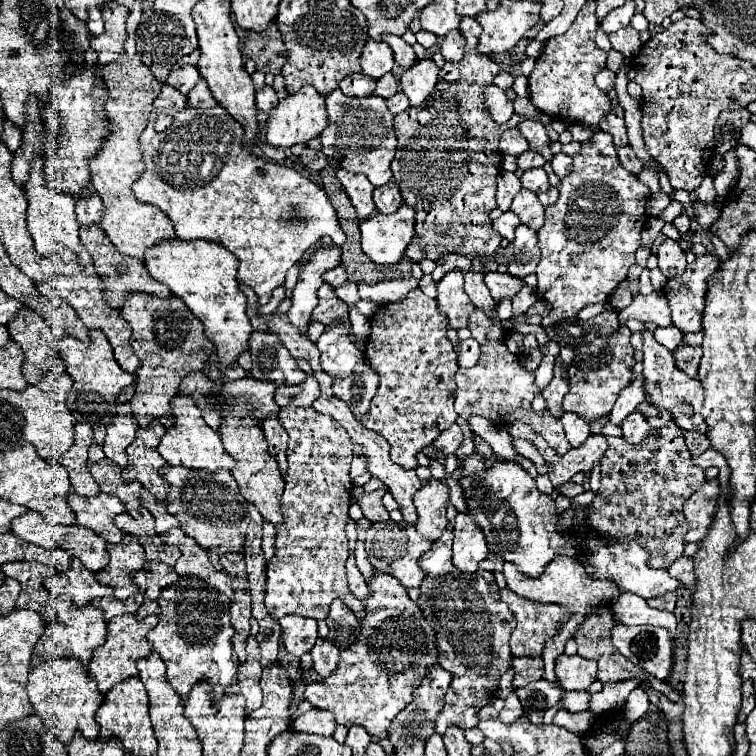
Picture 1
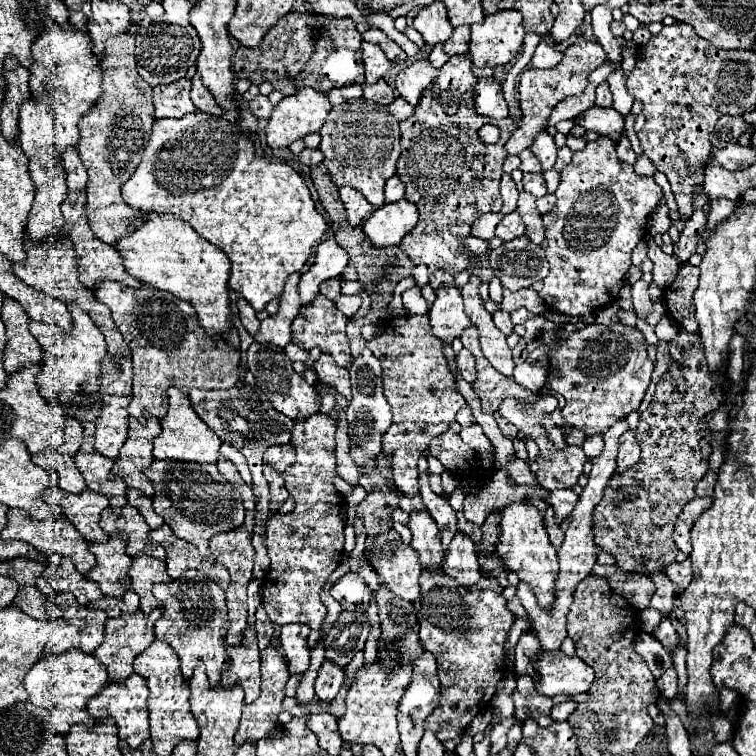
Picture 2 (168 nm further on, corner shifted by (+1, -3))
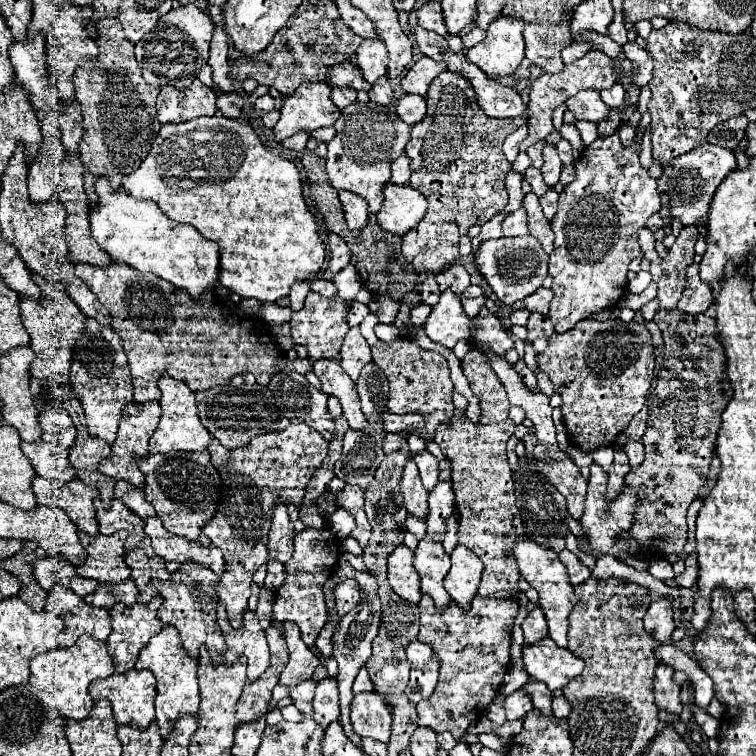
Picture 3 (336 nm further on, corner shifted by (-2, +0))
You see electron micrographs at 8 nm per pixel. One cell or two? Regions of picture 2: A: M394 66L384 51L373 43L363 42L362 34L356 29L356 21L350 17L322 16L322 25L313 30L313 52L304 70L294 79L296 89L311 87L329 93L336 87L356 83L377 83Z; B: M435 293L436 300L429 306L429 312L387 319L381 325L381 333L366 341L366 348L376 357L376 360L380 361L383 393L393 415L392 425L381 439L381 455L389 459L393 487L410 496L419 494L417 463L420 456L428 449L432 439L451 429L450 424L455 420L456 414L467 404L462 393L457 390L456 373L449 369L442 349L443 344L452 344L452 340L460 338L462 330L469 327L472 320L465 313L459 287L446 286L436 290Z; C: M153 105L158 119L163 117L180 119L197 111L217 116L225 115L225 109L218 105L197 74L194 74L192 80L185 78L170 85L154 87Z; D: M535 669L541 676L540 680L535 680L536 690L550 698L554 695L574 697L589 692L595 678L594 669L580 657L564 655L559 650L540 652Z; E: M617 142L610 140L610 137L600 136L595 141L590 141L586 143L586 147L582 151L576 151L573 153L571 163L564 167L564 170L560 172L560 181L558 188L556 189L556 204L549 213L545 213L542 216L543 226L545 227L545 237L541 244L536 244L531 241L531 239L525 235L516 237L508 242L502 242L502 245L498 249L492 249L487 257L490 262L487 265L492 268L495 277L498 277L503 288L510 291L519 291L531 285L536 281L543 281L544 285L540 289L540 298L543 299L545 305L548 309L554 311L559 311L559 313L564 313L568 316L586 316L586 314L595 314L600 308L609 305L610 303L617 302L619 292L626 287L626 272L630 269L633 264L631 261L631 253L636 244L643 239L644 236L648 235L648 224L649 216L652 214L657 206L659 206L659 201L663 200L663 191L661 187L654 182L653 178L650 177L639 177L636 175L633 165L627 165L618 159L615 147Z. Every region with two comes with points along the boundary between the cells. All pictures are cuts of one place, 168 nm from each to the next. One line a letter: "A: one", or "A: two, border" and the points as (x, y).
A: two, border (363, 42), (361, 44), (361, 59), (364, 67), (365, 81)
B: two, border (429, 312), (431, 330), (443, 343)
C: two, border (191, 80), (190, 99), (197, 110)
D: one
E: two, border (541, 244), (548, 265), (548, 271), (543, 280)

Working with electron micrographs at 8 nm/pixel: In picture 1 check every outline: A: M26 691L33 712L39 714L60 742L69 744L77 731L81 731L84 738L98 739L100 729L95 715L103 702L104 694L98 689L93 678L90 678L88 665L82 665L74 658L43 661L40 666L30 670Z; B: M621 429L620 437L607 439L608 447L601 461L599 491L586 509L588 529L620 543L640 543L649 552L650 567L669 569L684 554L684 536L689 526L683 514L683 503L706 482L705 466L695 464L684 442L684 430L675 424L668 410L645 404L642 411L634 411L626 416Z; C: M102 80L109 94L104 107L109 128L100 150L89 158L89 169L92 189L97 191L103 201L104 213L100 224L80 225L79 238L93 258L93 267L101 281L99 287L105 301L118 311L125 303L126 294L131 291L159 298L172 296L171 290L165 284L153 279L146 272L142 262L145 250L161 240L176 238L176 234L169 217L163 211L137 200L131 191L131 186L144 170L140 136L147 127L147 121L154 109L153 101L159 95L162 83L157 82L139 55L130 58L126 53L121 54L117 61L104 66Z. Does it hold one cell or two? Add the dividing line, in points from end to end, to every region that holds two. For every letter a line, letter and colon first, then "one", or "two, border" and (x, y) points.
A: one
B: two, border (642, 409), (643, 416), (648, 423), (648, 433), (636, 444), (632, 444), (620, 436)
C: two, border (99, 224), (106, 237), (123, 254), (132, 255), (141, 262)

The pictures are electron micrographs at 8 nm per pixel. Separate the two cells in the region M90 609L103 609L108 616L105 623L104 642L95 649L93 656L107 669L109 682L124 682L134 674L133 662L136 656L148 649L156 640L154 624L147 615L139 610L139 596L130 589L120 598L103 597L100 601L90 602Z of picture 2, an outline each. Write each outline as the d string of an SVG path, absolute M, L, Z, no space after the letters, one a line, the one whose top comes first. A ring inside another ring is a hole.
M130 589L120 598L103 597L100 601L90 602L87 605L90 609L103 609L108 618L130 615L139 611L139 596Z
M140 610L130 615L109 618L105 623L104 642L95 649L93 656L107 669L109 682L124 682L134 674L136 656L148 649L156 640L154 624Z

